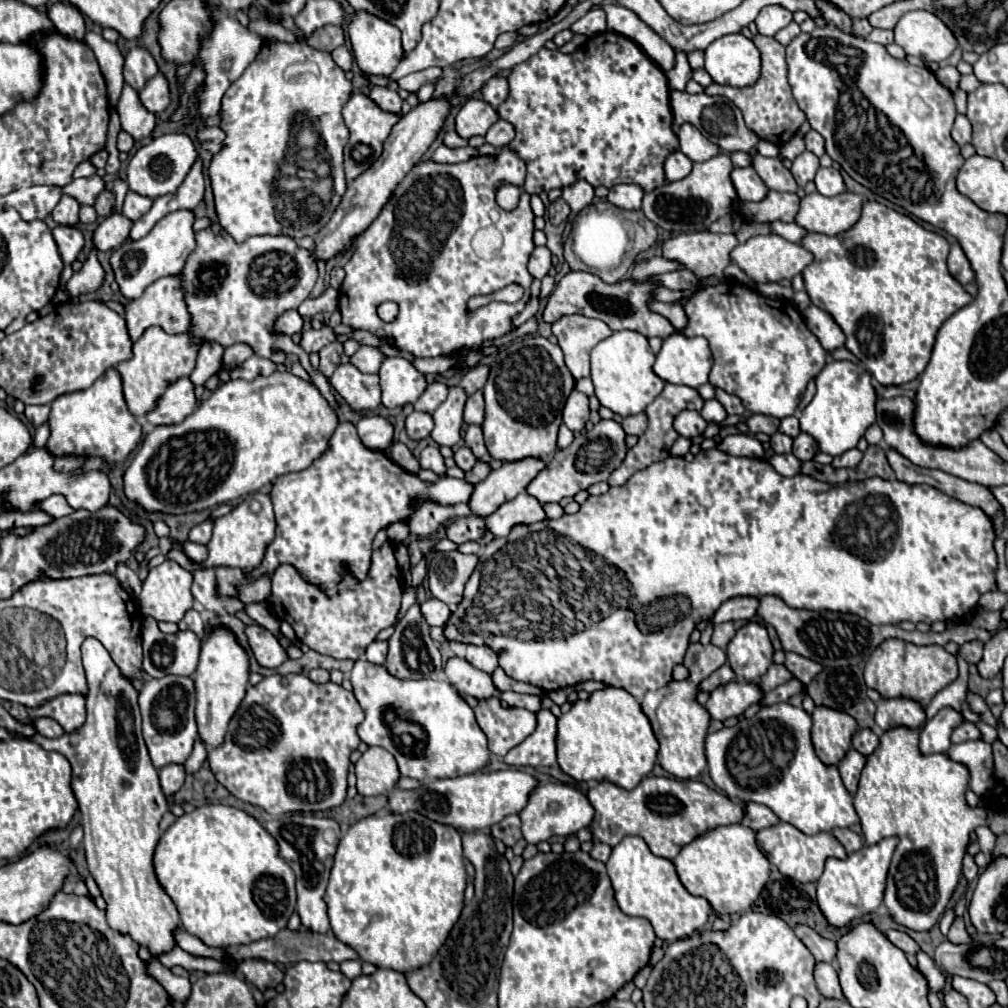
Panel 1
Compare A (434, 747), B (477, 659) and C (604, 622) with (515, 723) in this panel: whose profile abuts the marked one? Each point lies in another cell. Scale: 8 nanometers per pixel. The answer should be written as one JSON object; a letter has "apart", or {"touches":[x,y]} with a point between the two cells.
{"A":{"touches":[482,731]},"B":"apart","C":"apart"}

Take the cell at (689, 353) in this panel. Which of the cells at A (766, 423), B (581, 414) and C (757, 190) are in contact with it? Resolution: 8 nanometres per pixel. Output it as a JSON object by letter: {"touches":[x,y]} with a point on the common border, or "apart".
{"A":"apart","B":"apart","C":"apart"}

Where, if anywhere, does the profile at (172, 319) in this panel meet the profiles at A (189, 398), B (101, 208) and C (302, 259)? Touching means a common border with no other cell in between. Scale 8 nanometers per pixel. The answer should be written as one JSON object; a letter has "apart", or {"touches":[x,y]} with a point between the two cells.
{"A":"apart","B":"apart","C":{"touches":[187,302]}}

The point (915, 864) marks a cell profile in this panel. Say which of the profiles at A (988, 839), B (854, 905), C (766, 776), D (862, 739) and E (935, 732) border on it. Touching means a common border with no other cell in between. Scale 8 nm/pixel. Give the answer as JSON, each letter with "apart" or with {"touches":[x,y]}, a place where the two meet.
{"A":{"touches":[981,825]},"B":{"touches":[890,860]},"C":{"touches":[855,810]},"D":{"touches":[875,749]},"E":{"touches":[926,754]}}

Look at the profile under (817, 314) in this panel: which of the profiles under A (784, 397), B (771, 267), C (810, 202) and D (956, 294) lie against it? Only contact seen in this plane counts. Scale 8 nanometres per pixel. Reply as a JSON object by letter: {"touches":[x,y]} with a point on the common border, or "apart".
{"A":{"touches":[813,333]},"B":"apart","C":"apart","D":{"touches":[833,320]}}

